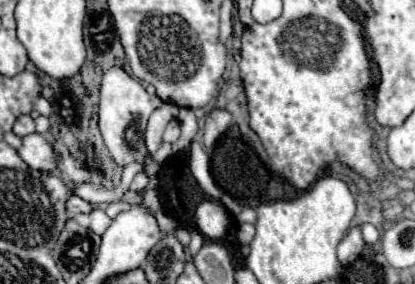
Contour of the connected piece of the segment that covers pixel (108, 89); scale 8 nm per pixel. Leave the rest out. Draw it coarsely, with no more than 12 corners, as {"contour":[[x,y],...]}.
{"contour":[[121,67],[105,71],[99,129],[117,165],[159,171],[143,141],[161,103]]}

